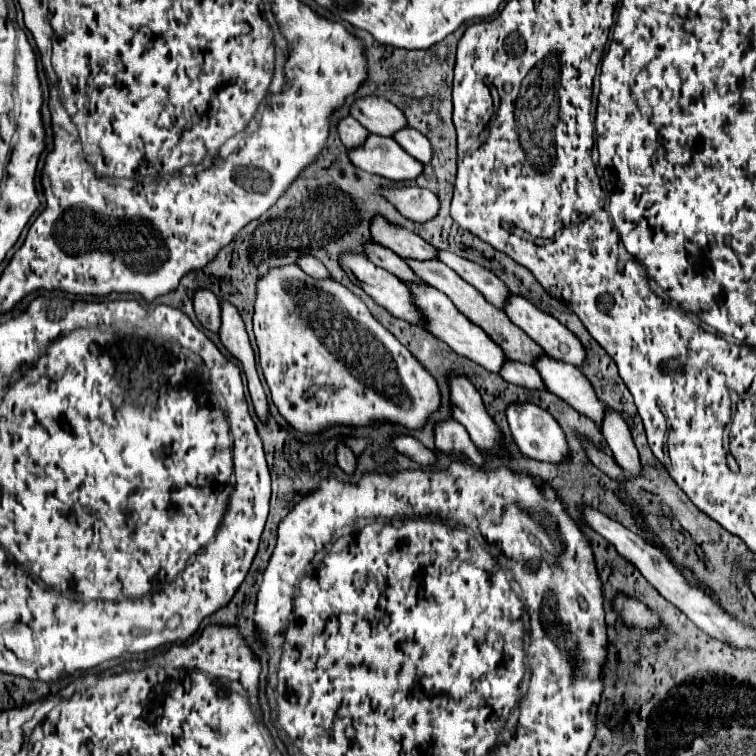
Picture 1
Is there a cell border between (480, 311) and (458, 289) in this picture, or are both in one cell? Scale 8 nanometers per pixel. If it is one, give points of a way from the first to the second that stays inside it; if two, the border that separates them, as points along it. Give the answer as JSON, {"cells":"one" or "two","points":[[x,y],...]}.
{"cells":"one","points":[[467,302]]}

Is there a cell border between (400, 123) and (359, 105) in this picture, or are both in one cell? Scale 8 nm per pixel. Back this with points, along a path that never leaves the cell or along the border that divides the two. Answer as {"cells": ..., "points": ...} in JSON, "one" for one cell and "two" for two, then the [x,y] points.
{"cells":"one","points":[[379,112]]}

